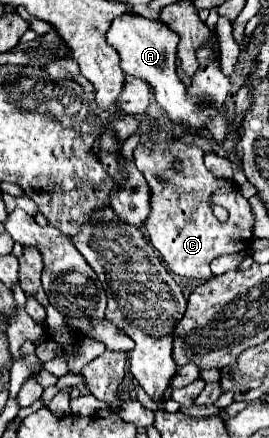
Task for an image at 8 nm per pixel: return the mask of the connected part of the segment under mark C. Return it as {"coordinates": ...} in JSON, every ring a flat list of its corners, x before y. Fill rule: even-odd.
{"coordinates":[[145,141,135,149,135,165,143,171,149,187,151,187,151,213,147,223,147,239,149,243,161,253,169,271,179,275,181,279,211,279,209,263,225,253,237,253,251,247,251,227,253,227,253,213,247,199,239,193,239,187,233,181,217,179,209,173,203,165,203,149,197,145,187,145,185,141,169,141,169,143,151,143],[181,161,181,171,173,171,169,163],[213,205,221,205,229,211,227,221,219,221,213,215]]}

